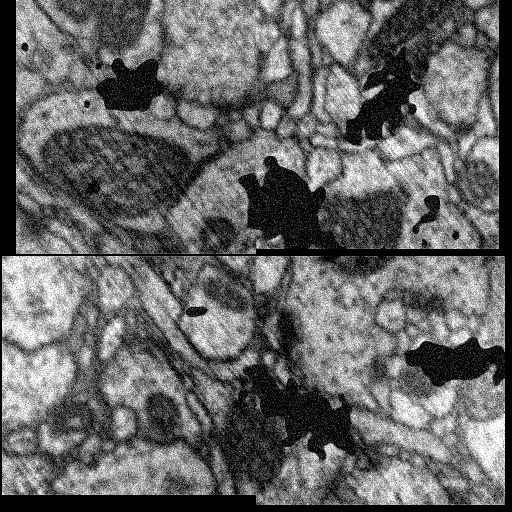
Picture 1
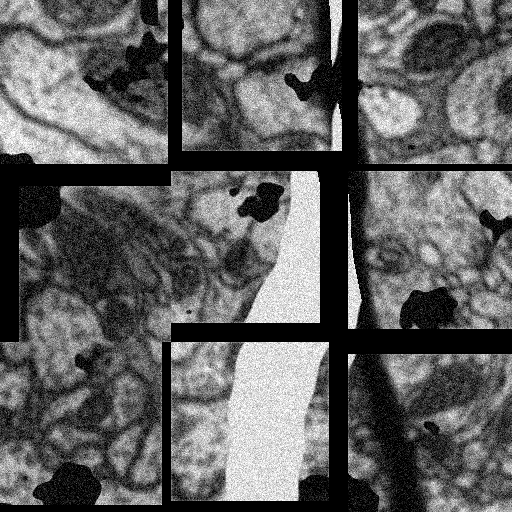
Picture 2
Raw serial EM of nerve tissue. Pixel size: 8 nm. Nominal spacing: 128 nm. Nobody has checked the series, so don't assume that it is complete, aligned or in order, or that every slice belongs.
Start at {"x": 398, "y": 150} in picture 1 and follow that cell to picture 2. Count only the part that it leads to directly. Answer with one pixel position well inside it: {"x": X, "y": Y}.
{"x": 500, "y": 94}

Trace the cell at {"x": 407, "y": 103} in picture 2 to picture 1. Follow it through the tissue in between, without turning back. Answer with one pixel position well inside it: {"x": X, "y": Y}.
{"x": 341, "y": 27}

